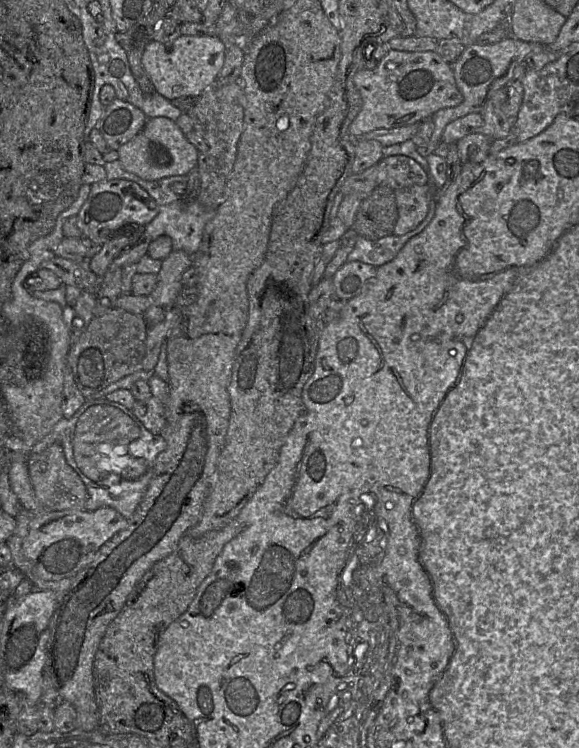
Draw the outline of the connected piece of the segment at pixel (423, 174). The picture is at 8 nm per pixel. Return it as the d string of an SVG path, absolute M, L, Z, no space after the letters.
M393 155L382 158L379 163L379 184L394 191L412 185L429 183L427 171L413 158L405 155Z

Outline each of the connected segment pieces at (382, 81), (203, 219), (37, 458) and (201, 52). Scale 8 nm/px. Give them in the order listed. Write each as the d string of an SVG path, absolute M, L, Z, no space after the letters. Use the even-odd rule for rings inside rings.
M390 50L373 69L360 69L353 78L362 98L362 108L349 126L353 137L375 129L395 128L421 123L442 108L463 101L452 70L436 52Z
M197 199L175 202L160 206L157 216L139 229L151 241L161 235L172 239L172 250L183 250L195 254L200 246L205 224L214 217L217 208L202 205Z
M59 443L50 445L41 453L31 453L27 465L31 484L41 507L51 511L85 510L87 488L78 473L67 463L63 447Z
M180 35L173 42L151 41L142 56L143 67L156 92L168 100L199 97L218 77L227 47L217 35Z

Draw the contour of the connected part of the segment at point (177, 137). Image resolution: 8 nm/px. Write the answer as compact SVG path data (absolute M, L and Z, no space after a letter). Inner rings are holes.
M166 117L148 119L143 130L117 151L119 161L125 170L149 181L176 175L188 175L198 165L199 151L197 148L186 139L177 123ZM159 151L168 154L169 163L167 165L162 165L157 161L156 154Z

